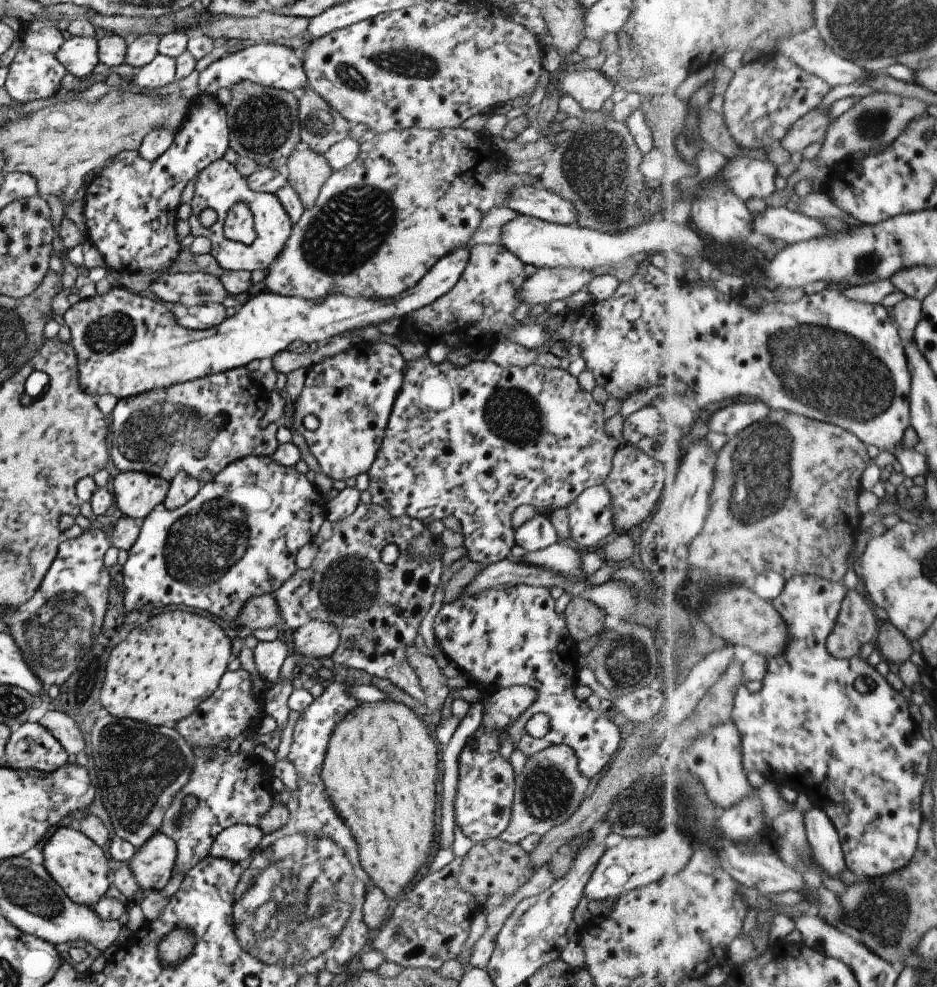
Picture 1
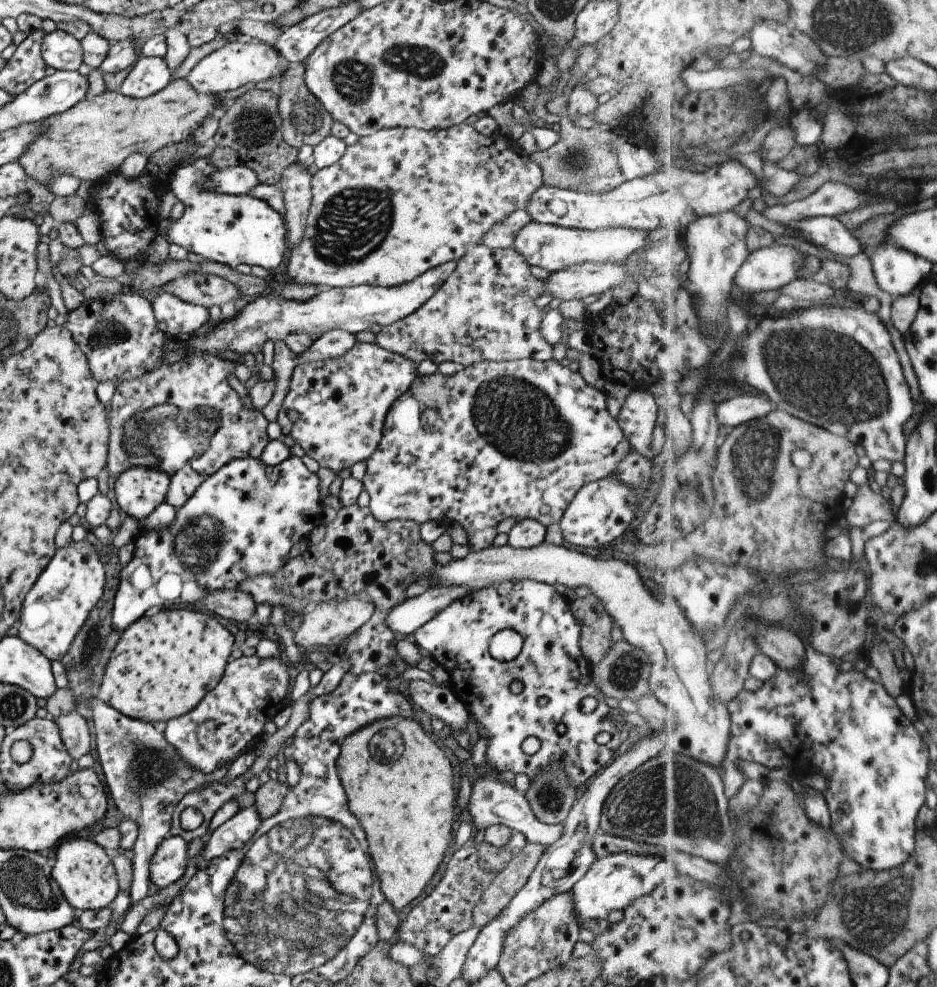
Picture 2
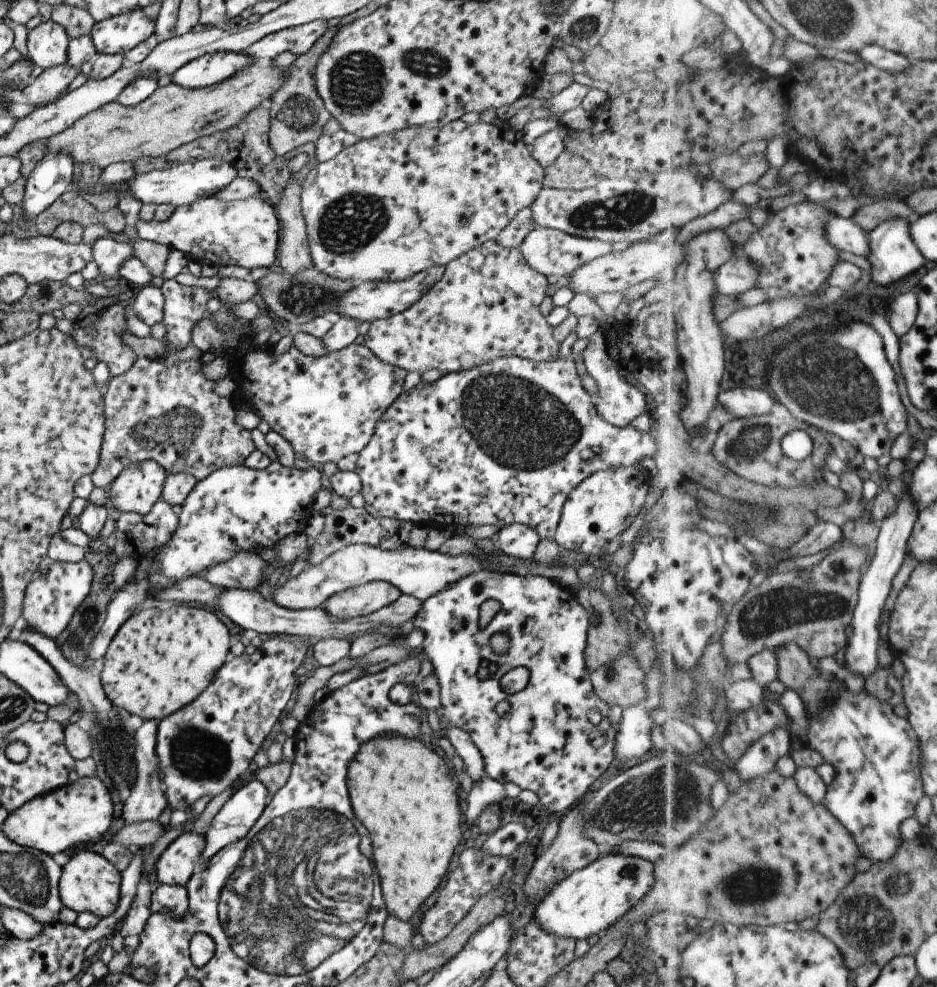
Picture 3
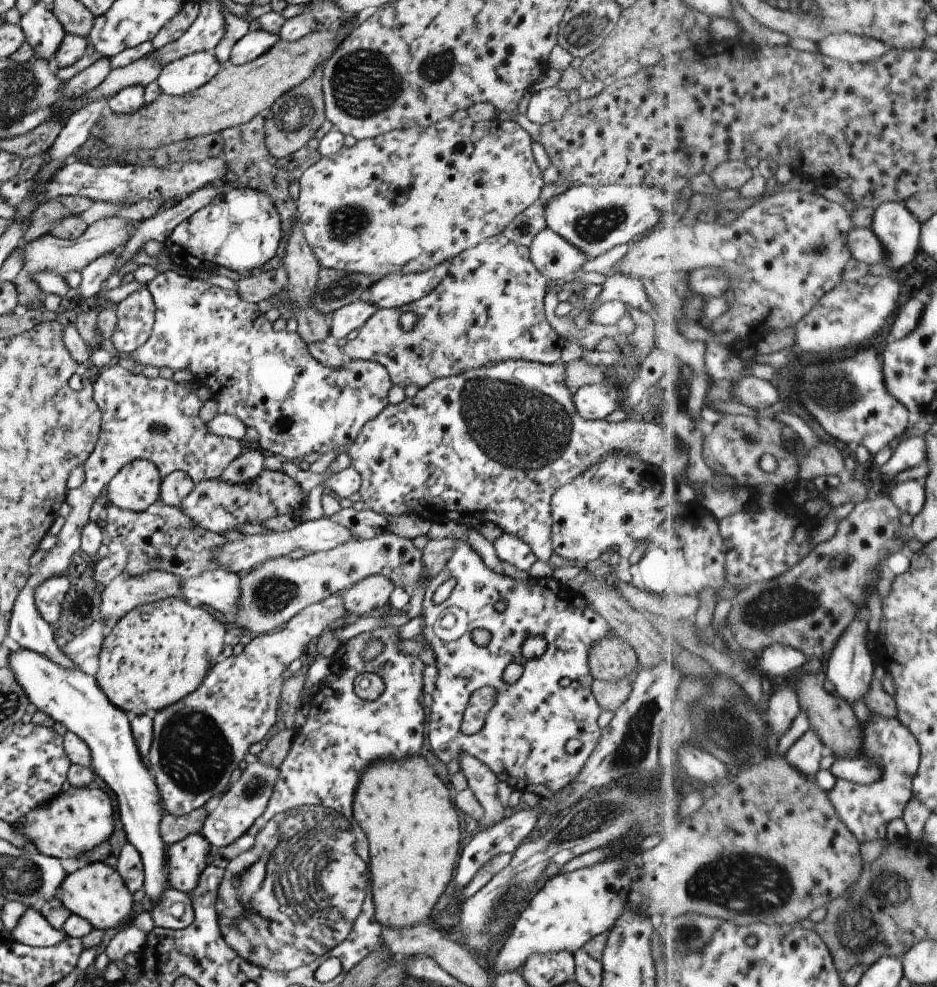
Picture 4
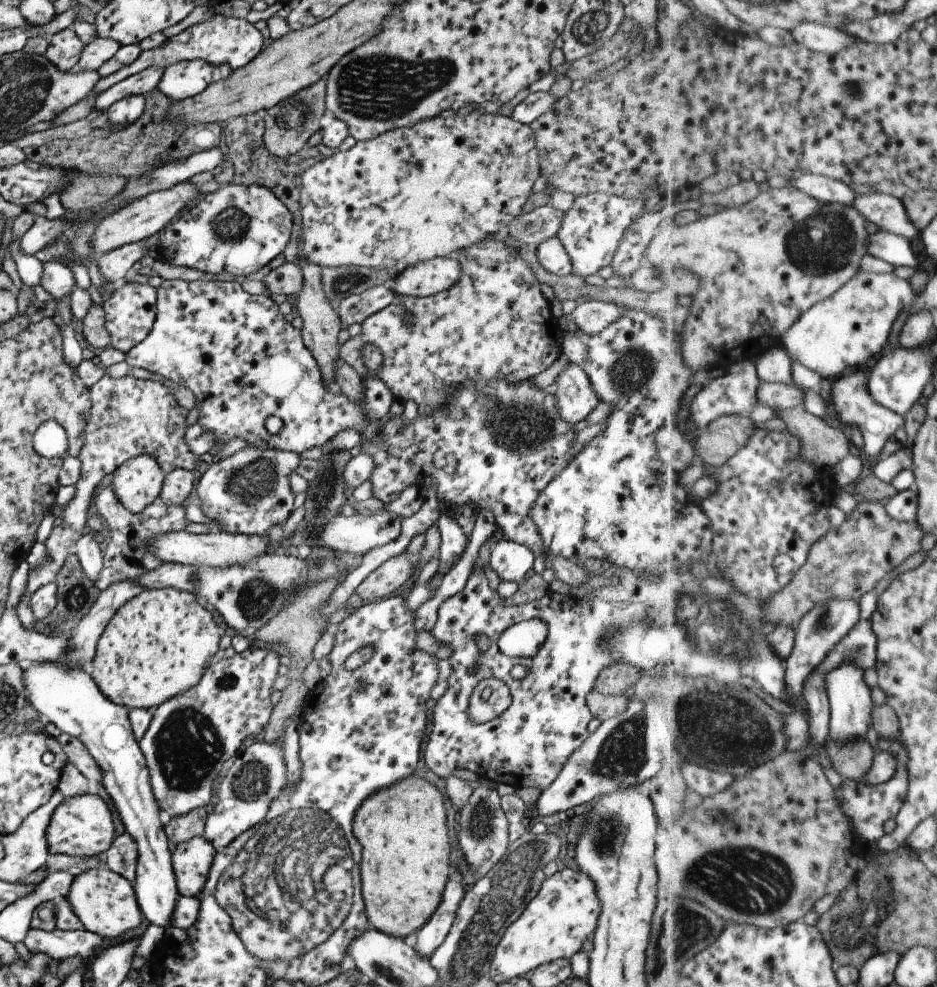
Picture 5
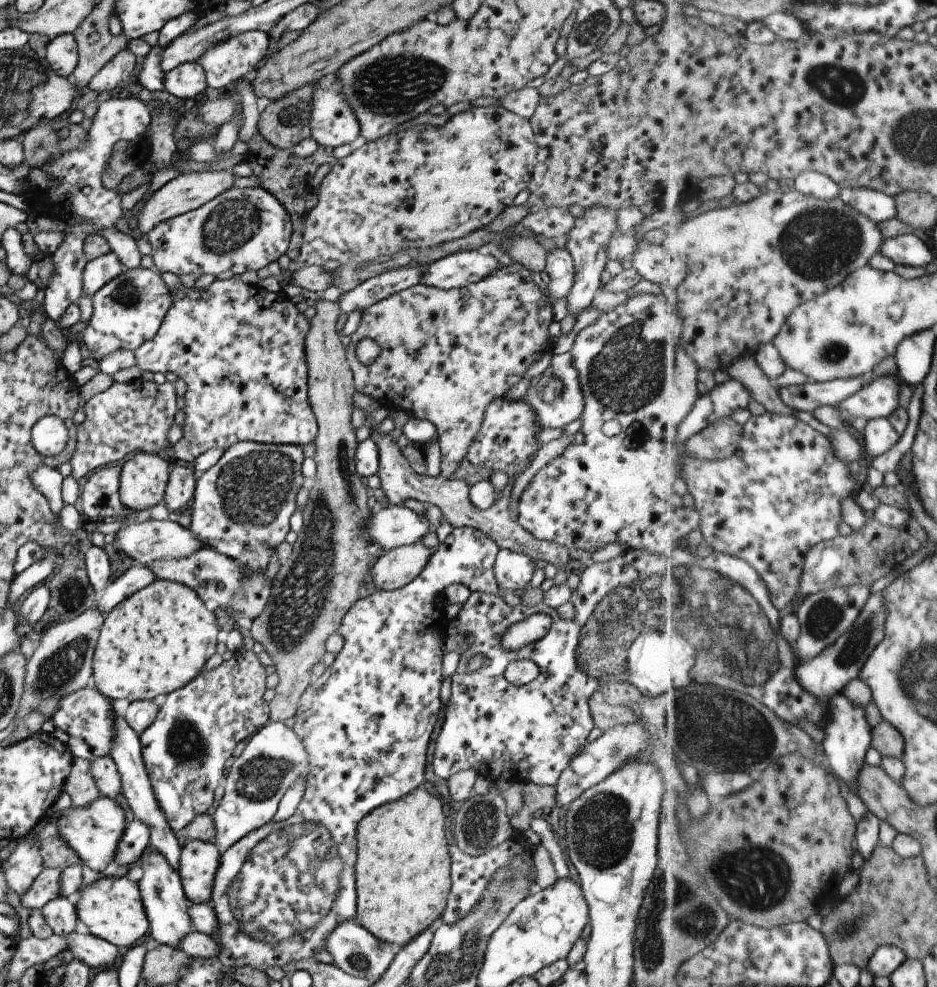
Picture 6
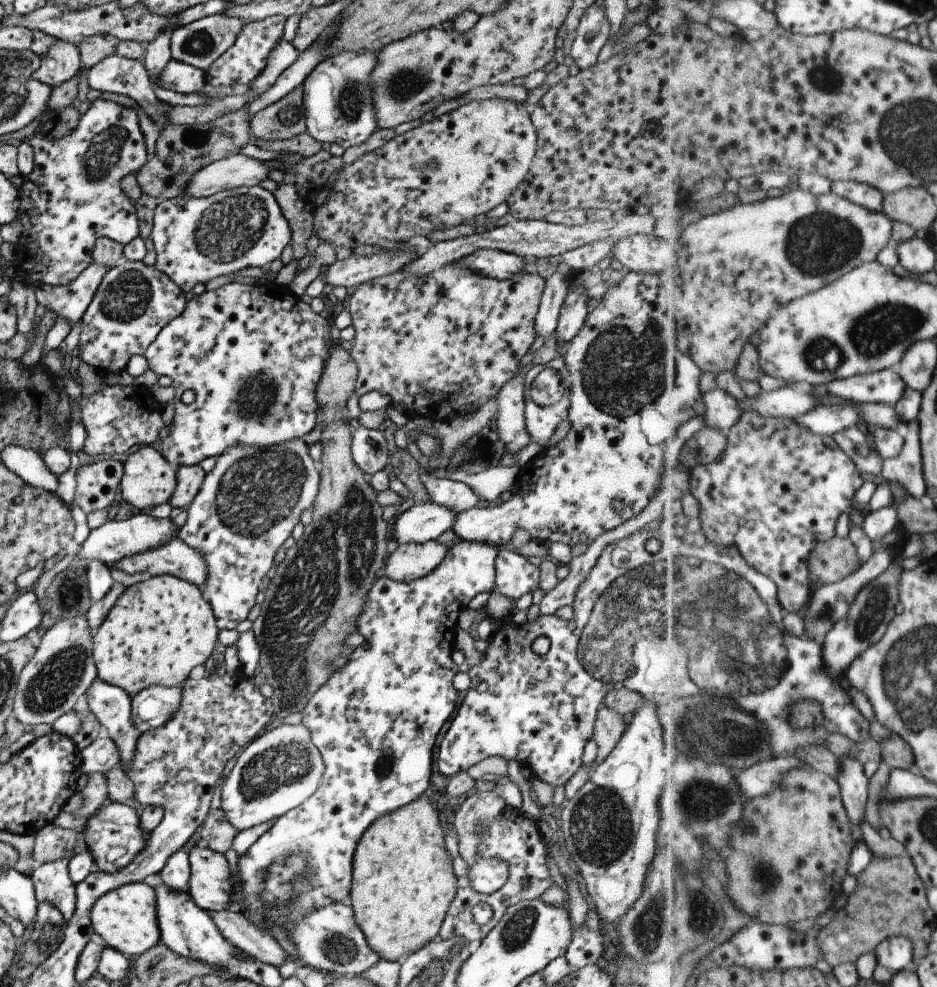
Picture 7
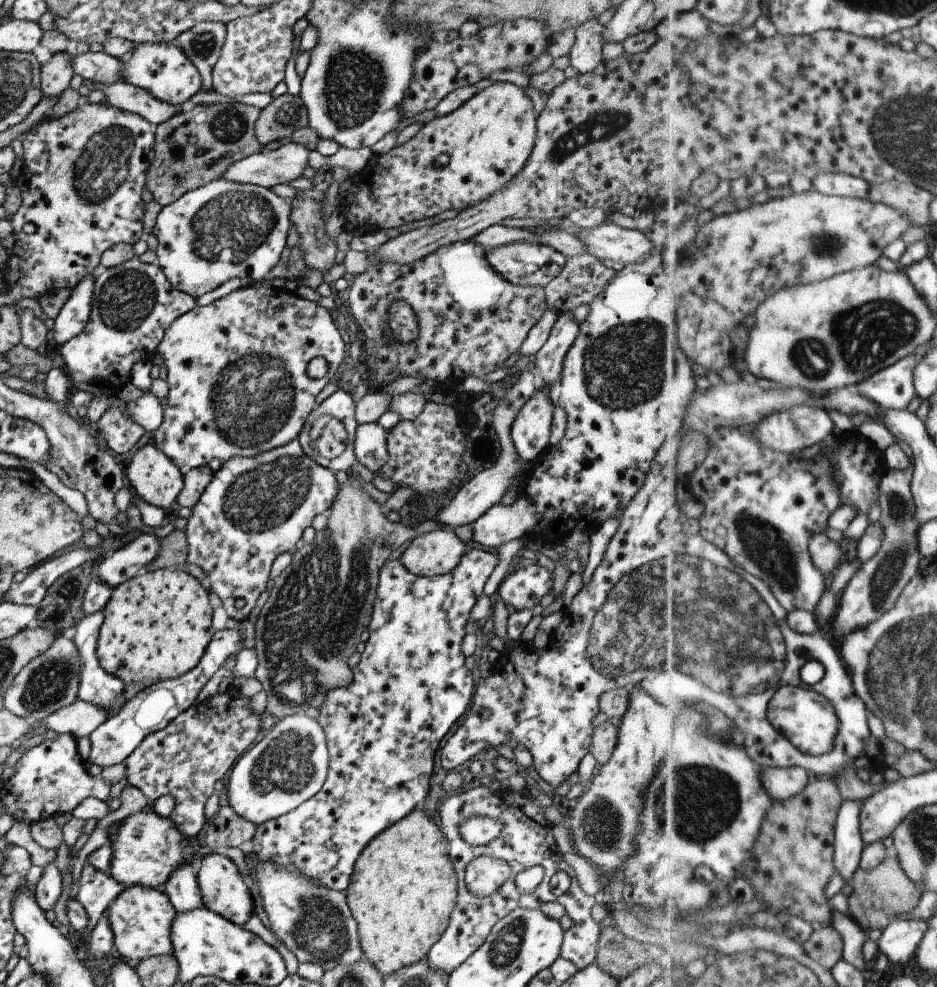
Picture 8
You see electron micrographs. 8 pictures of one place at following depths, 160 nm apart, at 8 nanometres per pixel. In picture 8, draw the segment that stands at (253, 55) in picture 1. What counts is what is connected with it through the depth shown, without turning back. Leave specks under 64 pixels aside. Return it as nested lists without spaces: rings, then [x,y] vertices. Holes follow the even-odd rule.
[[[174,42],[137,43],[130,53],[129,60],[122,62],[121,82],[142,88],[161,102],[187,106],[188,98],[202,88],[197,69]]]

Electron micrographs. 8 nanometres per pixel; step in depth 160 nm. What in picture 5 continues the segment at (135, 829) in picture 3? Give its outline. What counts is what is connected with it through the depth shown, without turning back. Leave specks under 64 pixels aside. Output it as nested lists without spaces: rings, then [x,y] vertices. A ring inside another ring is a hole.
[[[199,808],[183,816],[165,818],[165,837],[171,848],[194,837],[202,837],[208,809]]]

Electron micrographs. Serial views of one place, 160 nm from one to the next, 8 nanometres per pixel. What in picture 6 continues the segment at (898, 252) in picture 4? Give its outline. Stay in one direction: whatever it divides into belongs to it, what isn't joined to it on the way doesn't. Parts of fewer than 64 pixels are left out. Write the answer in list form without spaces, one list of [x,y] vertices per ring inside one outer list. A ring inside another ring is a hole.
[[[844,188],[839,197],[879,225],[898,216],[896,198],[875,189]]]

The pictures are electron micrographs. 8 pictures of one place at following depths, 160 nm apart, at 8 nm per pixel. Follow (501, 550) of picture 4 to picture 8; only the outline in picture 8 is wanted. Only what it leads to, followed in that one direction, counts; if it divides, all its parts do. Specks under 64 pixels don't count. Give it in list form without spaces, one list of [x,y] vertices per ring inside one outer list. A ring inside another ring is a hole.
[[[537,563],[529,564],[507,572],[496,591],[510,610],[531,609],[551,590],[551,579],[551,571]]]

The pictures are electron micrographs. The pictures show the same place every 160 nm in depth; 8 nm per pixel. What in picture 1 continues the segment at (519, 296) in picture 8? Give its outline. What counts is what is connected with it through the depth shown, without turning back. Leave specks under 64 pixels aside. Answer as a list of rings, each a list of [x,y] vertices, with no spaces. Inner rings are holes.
[[[478,244],[478,245],[470,245],[468,250],[469,256],[467,264],[465,265],[465,268],[463,269],[463,272],[461,273],[461,276],[459,277],[459,280],[445,293],[439,296],[439,298],[436,298],[431,304],[426,304],[425,306],[422,306],[421,308],[418,308],[416,311],[408,312],[407,315],[403,316],[400,326],[398,328],[397,336],[402,338],[405,341],[408,342],[421,342],[426,347],[429,347],[430,345],[433,345],[435,343],[444,343],[446,345],[451,346],[451,349],[457,353],[461,352],[461,346],[468,346],[469,351],[462,351],[461,353],[465,352],[471,352],[475,358],[480,355],[479,352],[487,352],[487,358],[489,360],[493,361],[497,366],[500,366],[501,368],[509,368],[509,367],[519,367],[519,368],[525,368],[529,365],[539,365],[540,367],[545,367],[546,369],[557,369],[559,368],[559,357],[556,357],[555,355],[552,355],[551,353],[537,353],[533,349],[526,349],[523,346],[520,346],[518,344],[512,343],[511,341],[505,339],[501,334],[499,334],[499,330],[501,328],[505,328],[505,326],[511,326],[514,324],[517,324],[515,320],[513,320],[513,310],[520,304],[520,300],[516,296],[517,289],[520,289],[521,283],[523,282],[523,279],[526,277],[523,272],[523,266],[524,264],[512,253],[509,252],[504,246],[501,246],[500,244]]]

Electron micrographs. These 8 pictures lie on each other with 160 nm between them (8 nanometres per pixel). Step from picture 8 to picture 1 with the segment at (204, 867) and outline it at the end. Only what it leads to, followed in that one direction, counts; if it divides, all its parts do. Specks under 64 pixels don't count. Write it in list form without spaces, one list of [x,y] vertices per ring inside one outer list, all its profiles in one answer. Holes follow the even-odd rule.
[[[162,832],[153,833],[146,843],[134,849],[127,862],[140,891],[161,891],[175,868],[176,844]]]

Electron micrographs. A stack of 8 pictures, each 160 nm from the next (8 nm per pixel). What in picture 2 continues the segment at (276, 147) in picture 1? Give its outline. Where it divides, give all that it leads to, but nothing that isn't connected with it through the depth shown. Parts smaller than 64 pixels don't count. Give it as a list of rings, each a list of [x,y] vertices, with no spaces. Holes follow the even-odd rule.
[[[251,88],[234,98],[231,106],[225,107],[225,112],[219,119],[218,127],[210,143],[217,147],[229,147],[233,149],[237,153],[238,164],[251,169],[257,175],[258,182],[277,185],[284,168],[291,163],[297,162],[295,155],[298,151],[298,149],[289,146],[282,140],[280,120],[278,118],[278,96],[269,90]]]

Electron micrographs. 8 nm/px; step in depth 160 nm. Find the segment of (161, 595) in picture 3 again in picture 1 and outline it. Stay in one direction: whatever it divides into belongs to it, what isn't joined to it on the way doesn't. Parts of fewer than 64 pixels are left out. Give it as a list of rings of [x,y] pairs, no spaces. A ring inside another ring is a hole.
[[[271,593],[262,594],[246,601],[235,621],[251,630],[277,628],[279,633],[283,630],[280,614]]]

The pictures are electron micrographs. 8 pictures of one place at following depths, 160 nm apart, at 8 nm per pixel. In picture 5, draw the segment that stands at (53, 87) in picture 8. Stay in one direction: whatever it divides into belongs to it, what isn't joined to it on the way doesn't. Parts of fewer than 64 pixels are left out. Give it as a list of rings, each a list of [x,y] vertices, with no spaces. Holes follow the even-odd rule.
[[[67,27],[49,38],[42,56],[60,72],[69,72],[75,69],[83,48],[71,27]]]

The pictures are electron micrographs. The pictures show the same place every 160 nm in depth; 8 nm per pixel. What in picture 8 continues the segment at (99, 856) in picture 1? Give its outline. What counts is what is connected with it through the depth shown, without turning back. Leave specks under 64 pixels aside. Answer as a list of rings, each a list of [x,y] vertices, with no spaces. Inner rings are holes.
[[[129,885],[104,910],[113,937],[114,954],[127,960],[143,960],[153,955],[172,954],[169,926],[176,915],[164,892],[141,885]]]

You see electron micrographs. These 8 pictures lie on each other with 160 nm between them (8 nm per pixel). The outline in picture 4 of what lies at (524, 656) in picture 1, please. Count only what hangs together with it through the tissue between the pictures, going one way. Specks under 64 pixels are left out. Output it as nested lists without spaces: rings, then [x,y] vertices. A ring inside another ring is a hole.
[[[458,540],[455,545],[454,552],[449,557],[449,560],[445,563],[445,566],[431,579],[425,586],[425,592],[422,600],[421,612],[422,621],[424,626],[422,627],[419,638],[423,643],[429,644],[431,650],[433,650],[435,668],[437,669],[435,686],[430,695],[432,696],[432,704],[430,706],[429,720],[427,720],[427,740],[431,750],[433,750],[434,755],[441,760],[443,763],[447,763],[450,760],[458,760],[458,756],[461,753],[466,755],[473,756],[474,759],[480,760],[493,774],[497,777],[498,781],[508,784],[512,790],[519,790],[519,792],[536,794],[540,799],[551,799],[553,795],[561,792],[562,789],[569,786],[576,776],[580,773],[580,770],[583,768],[589,753],[593,750],[593,747],[596,746],[597,741],[599,740],[601,729],[597,727],[597,716],[601,712],[599,705],[596,703],[594,696],[591,694],[591,685],[593,678],[590,675],[588,669],[588,648],[596,641],[600,640],[601,637],[606,637],[611,632],[606,624],[604,618],[598,613],[595,612],[585,601],[584,597],[581,596],[579,591],[574,591],[570,587],[567,587],[565,583],[558,583],[553,579],[553,577],[534,577],[528,579],[527,581],[514,580],[511,577],[503,575],[503,573],[497,574],[493,572],[490,568],[487,568],[481,558],[477,556],[476,552],[473,552],[473,549],[466,543],[466,541]],[[449,578],[455,578],[455,586],[449,596],[444,599],[434,595],[434,590],[443,584],[445,580]],[[457,610],[461,614],[467,616],[467,630],[465,634],[457,640],[443,640],[445,638],[445,628],[449,628],[453,624],[457,624]],[[475,628],[487,630],[490,634],[490,640],[485,646],[478,646],[471,641],[471,631]],[[529,637],[541,637],[546,642],[545,650],[541,656],[535,658],[526,659],[520,651],[522,642]],[[509,663],[517,663],[522,666],[522,673],[519,677],[519,680],[515,684],[508,685],[503,682],[502,679],[502,670]],[[481,687],[491,687],[496,692],[495,702],[493,706],[489,708],[486,712],[483,726],[481,730],[478,730],[475,734],[464,735],[460,731],[460,724],[462,721],[462,714],[466,704],[468,703],[471,693]]]

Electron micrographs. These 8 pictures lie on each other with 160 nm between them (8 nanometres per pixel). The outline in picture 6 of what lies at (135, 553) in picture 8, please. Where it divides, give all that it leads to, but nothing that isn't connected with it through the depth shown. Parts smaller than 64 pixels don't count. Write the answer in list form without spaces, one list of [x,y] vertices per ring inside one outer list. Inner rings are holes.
[[[203,547],[184,559],[156,560],[149,563],[148,567],[157,579],[175,581],[193,589],[203,602],[209,598],[215,600],[219,607],[233,617],[235,627],[244,628],[245,632],[251,626],[252,620],[262,612],[271,594],[273,578],[265,578],[263,571],[246,575],[244,568],[236,560],[209,547]]]

